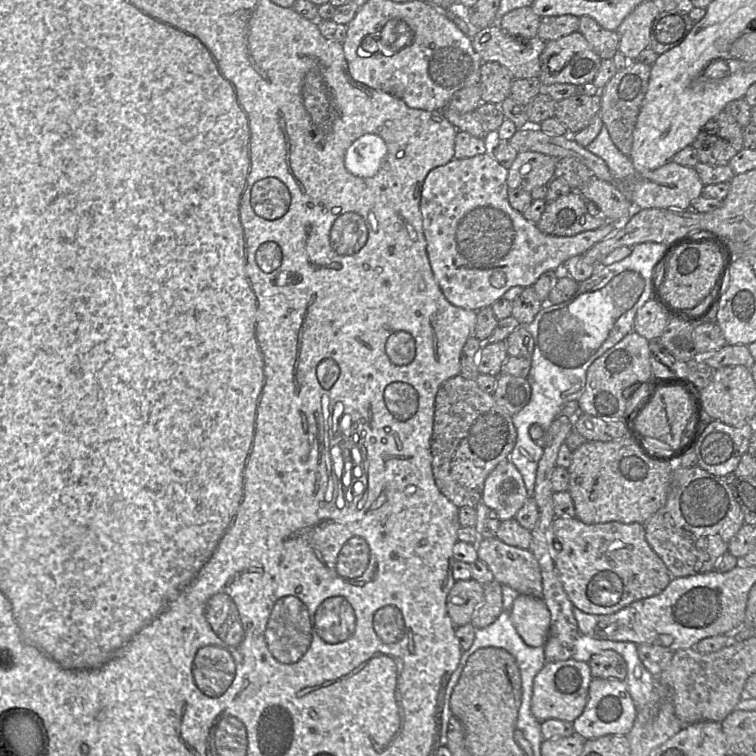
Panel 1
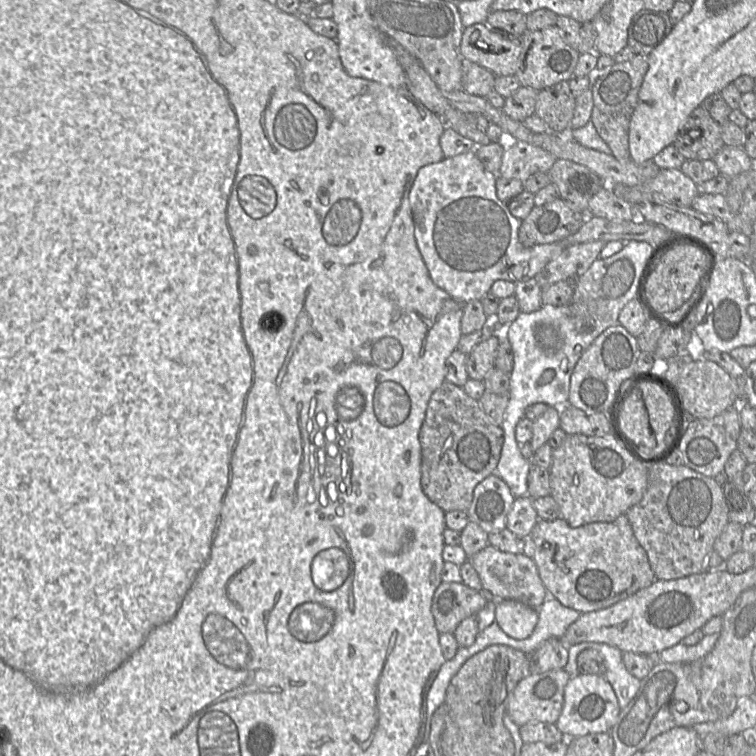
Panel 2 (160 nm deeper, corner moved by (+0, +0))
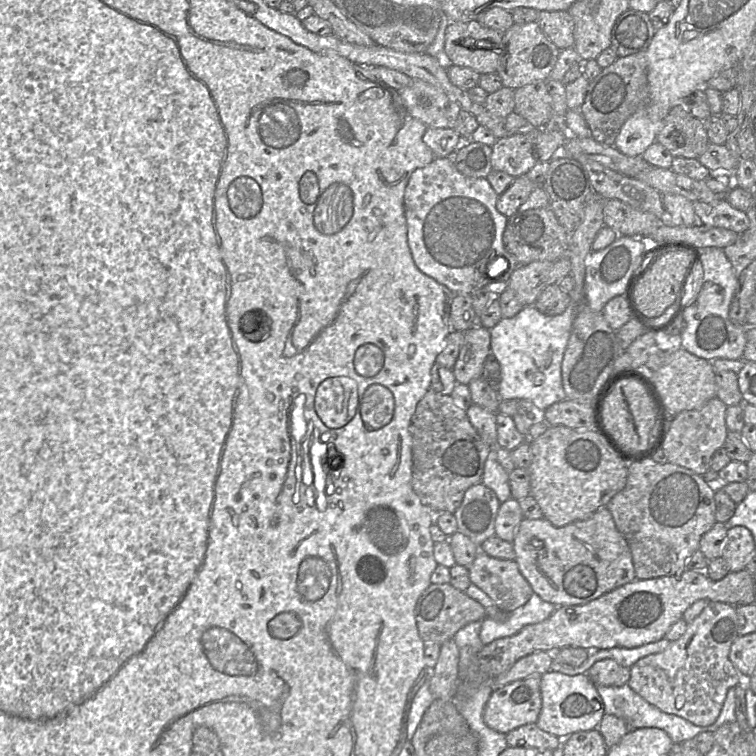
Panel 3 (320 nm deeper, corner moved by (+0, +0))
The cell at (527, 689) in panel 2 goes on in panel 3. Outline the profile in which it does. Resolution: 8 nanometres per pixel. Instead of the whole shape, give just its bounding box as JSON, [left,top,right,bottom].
[484,676,542,735]

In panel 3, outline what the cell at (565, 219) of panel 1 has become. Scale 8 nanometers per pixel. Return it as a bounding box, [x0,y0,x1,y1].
[503,207,570,265]

